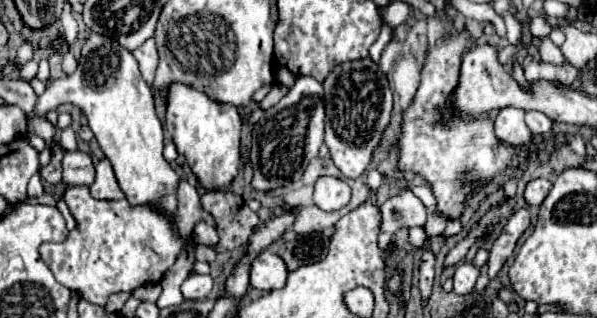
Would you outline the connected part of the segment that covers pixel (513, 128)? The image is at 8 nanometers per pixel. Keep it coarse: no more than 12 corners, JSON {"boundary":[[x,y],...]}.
{"boundary":[[500,108],[496,136],[514,146],[528,144],[532,132],[524,110]]}

